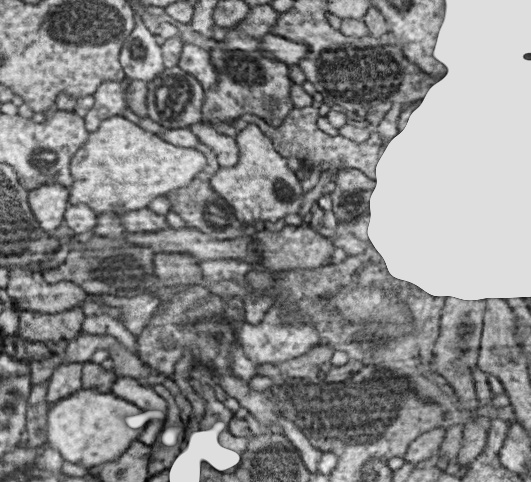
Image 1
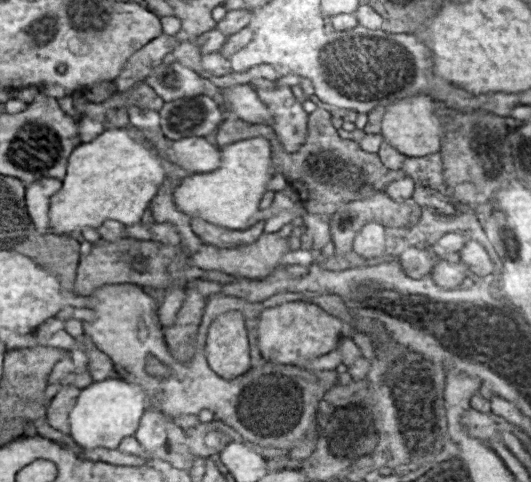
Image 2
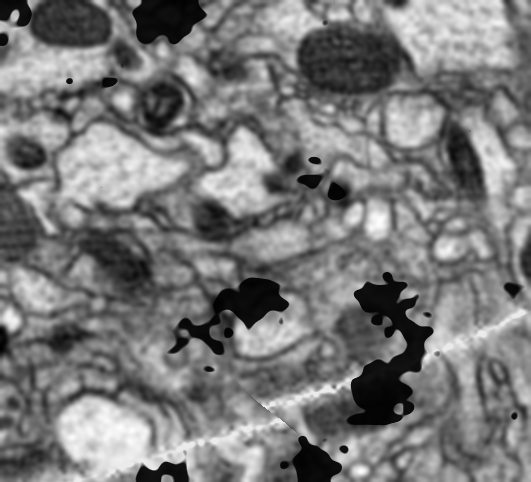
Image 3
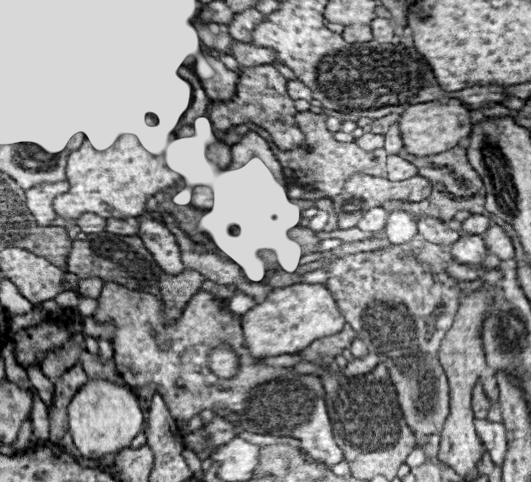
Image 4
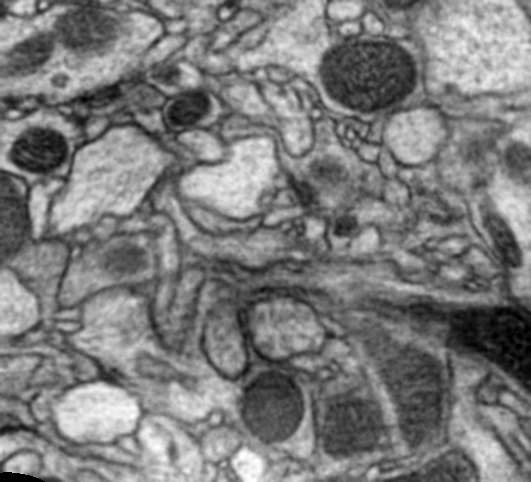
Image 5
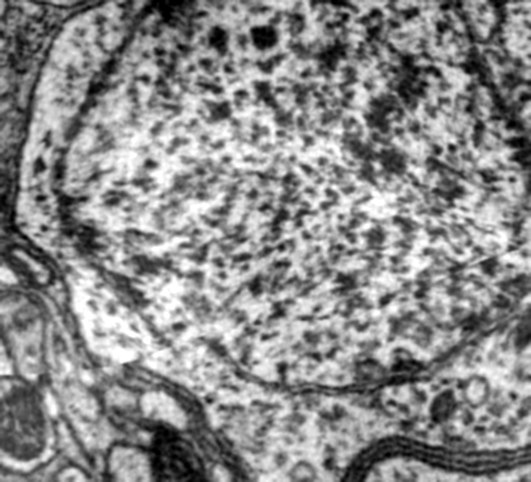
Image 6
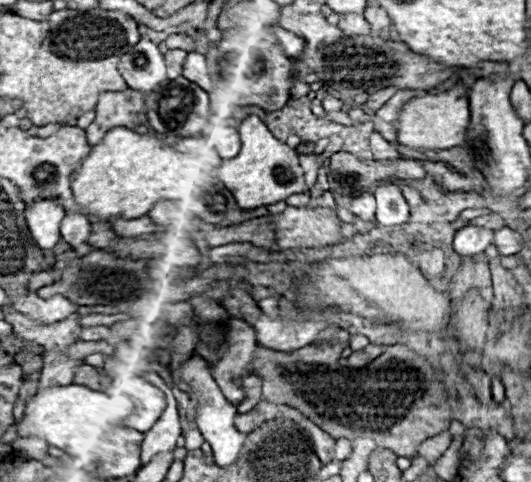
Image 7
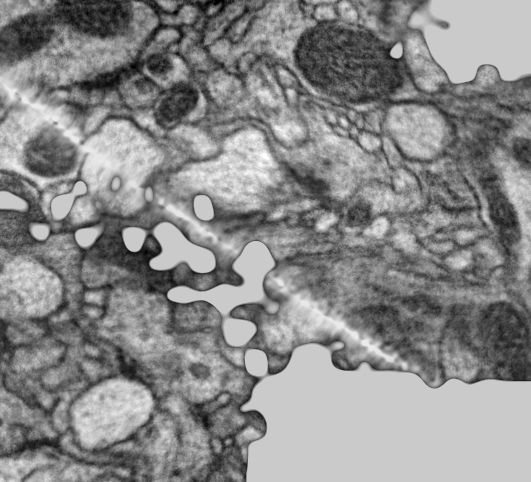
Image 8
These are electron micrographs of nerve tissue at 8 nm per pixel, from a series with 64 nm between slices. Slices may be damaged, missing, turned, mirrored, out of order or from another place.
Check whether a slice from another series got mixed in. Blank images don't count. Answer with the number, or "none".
6

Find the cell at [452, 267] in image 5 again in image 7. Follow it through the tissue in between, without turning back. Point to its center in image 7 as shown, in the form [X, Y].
[471, 239]

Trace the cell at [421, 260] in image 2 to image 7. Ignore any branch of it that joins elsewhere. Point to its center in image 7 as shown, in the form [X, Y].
[393, 207]

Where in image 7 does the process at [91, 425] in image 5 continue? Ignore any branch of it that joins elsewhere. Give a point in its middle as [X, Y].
[71, 417]

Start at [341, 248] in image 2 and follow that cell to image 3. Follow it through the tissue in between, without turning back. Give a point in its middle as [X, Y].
[345, 181]

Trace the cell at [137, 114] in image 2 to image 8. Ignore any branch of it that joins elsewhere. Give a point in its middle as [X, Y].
[145, 118]

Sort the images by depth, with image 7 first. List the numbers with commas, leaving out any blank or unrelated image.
7, 1, 3, 4, 8, 5, 2

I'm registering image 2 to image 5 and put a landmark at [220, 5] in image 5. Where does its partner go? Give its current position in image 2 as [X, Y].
[214, 6]

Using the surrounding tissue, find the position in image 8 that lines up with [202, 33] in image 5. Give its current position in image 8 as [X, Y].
[193, 30]

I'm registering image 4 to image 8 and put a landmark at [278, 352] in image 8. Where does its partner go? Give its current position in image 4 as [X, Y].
[274, 354]

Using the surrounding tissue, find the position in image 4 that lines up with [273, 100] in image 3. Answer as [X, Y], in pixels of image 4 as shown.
[286, 112]

